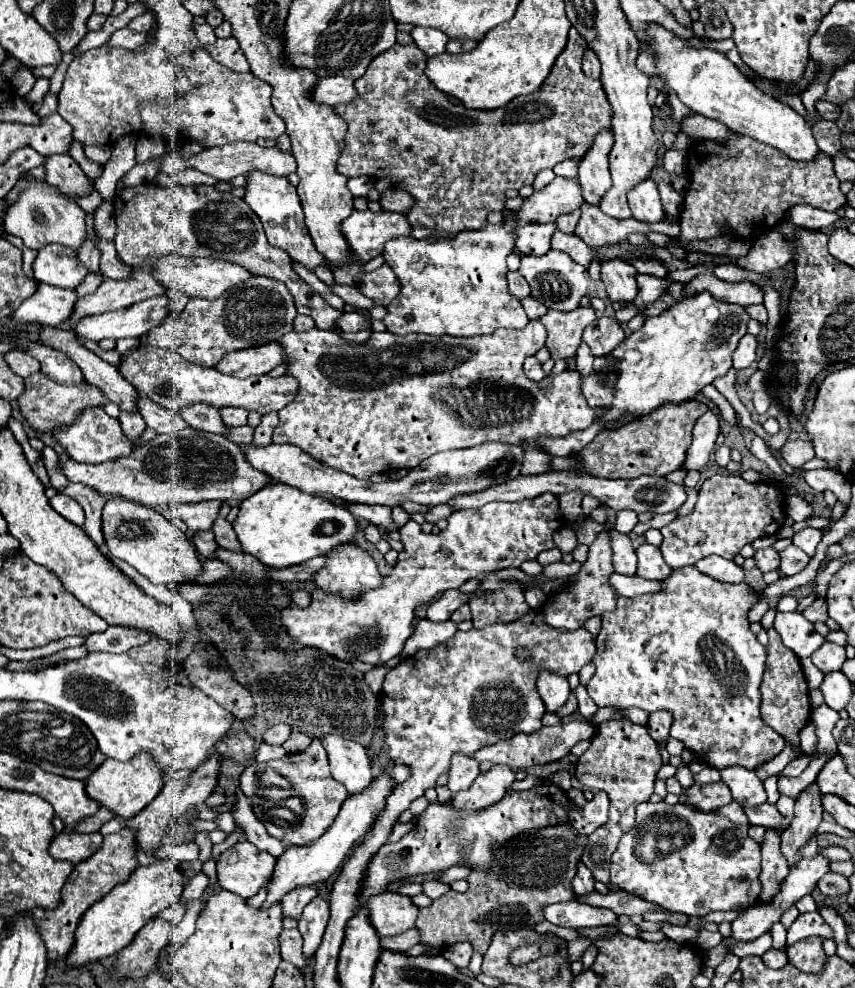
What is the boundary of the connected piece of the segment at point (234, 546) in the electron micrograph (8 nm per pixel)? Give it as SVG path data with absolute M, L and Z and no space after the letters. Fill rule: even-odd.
M217 517L213 523L213 533L215 533L215 541L219 547L223 547L227 551L241 551L241 545L237 541L233 525L227 519Z

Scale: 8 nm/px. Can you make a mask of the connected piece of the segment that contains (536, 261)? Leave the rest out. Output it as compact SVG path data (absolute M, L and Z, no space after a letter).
M551 249L549 253L545 253L541 257L525 257L523 255L519 273L527 279L533 299L541 301L547 309L559 309L559 311L577 309L589 289L587 269L583 265L577 265L567 253L561 253L555 249Z

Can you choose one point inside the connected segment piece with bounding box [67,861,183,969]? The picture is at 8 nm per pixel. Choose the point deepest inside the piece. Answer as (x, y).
(111, 925)

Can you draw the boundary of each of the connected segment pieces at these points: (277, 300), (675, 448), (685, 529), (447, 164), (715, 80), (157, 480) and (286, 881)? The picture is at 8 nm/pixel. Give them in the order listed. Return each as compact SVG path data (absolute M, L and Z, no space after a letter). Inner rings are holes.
M253 277L241 285L235 285L213 301L191 299L181 313L169 313L169 317L165 317L157 329L151 329L147 339L153 347L169 347L191 363L215 367L217 361L221 361L221 357L229 351L279 341L293 329L295 315L297 311L293 297L281 281L269 277Z
M697 399L693 401L683 401L681 405L663 405L661 409L657 409L657 413L649 413L649 417L641 417L641 421L633 421L621 429L609 431L603 429L599 431L599 435L579 451L581 455L581 463L585 473L591 473L595 477L605 477L605 479L633 479L639 475L667 475L671 471L677 471L685 465L685 453L693 441L693 425L695 421L707 411L709 407Z
M723 473L709 477L701 489L695 509L681 517L677 515L669 525L661 529L663 543L661 553L669 567L679 569L695 565L709 555L721 555L733 559L741 547L757 537L775 535L785 525L785 495L773 483L747 483L737 473Z
M571 27L569 31L569 41L567 41L567 47L563 49L563 53L557 57L549 77L543 81L541 89L537 93L531 93L531 95L521 95L521 97L515 97L509 105L501 107L501 109L491 109L491 111L481 111L481 109L465 109L459 101L453 101L453 97L441 93L431 81L429 77L425 77L425 65L427 65L427 57L425 53L419 51L417 45L399 45L395 43L393 49L387 49L385 53L377 55L371 63L369 63L369 69L365 71L365 77L357 79L355 81L355 89L359 89L359 97L351 103L345 103L345 105L337 105L335 111L347 121L349 125L349 133L345 137L345 151L341 153L341 159L339 159L339 165L337 169L345 175L345 177L357 177L357 175L369 175L371 179L381 179L381 177L387 177L391 179L393 187L401 187L401 189L407 189L417 201L415 205L409 209L407 213L407 219L409 223L413 225L413 237L455 237L459 231L465 231L465 229L481 229L487 221L487 215L489 213L497 213L497 211L503 211L505 209L505 191L507 189L521 189L523 185L531 185L535 175L543 169L553 169L559 161L565 161L565 159L581 159L585 155L585 151L589 149L589 145L593 143L593 137L599 133L599 129L603 127L611 127L611 107L609 107L609 101L603 93L603 87L601 87L601 81L593 81L593 79L587 79L581 71L581 61L583 61L583 55L585 55L585 49L587 47L587 41L577 33L575 27Z
M647 25L645 35L647 47L655 53L657 79L663 83L663 87L675 91L681 103L691 111L721 121L735 133L771 145L795 161L815 159L819 147L805 119L775 97L765 97L765 93L761 93L755 83L727 59L725 53L719 53L715 49L689 47L687 39L679 39L675 33L659 29L659 25Z
M183 429L173 435L157 435L153 441L131 451L129 457L105 461L99 465L85 465L73 459L61 461L61 469L69 481L85 483L103 495L131 499L135 503L157 507L169 503L199 503L209 499L247 499L267 483L271 477L253 469L239 447L223 435L213 435L195 429Z
M381 771L381 775L377 779L373 779L371 785L367 785L367 789L363 789L361 793L353 793L345 799L333 825L329 825L329 829L317 841L313 841L313 845L287 847L287 851L279 857L279 861L275 865L273 883L269 885L269 893L267 893L267 899L263 905L269 907L273 903L279 903L281 897L297 885L307 885L307 883L317 883L317 881L329 879L331 873L345 863L351 847L357 841L361 841L363 837L367 837L369 829L373 829L373 821L377 821L377 813L381 813L381 809L385 809L385 797L389 797L389 793L393 793L393 787L395 787L395 781L393 781L391 773Z

